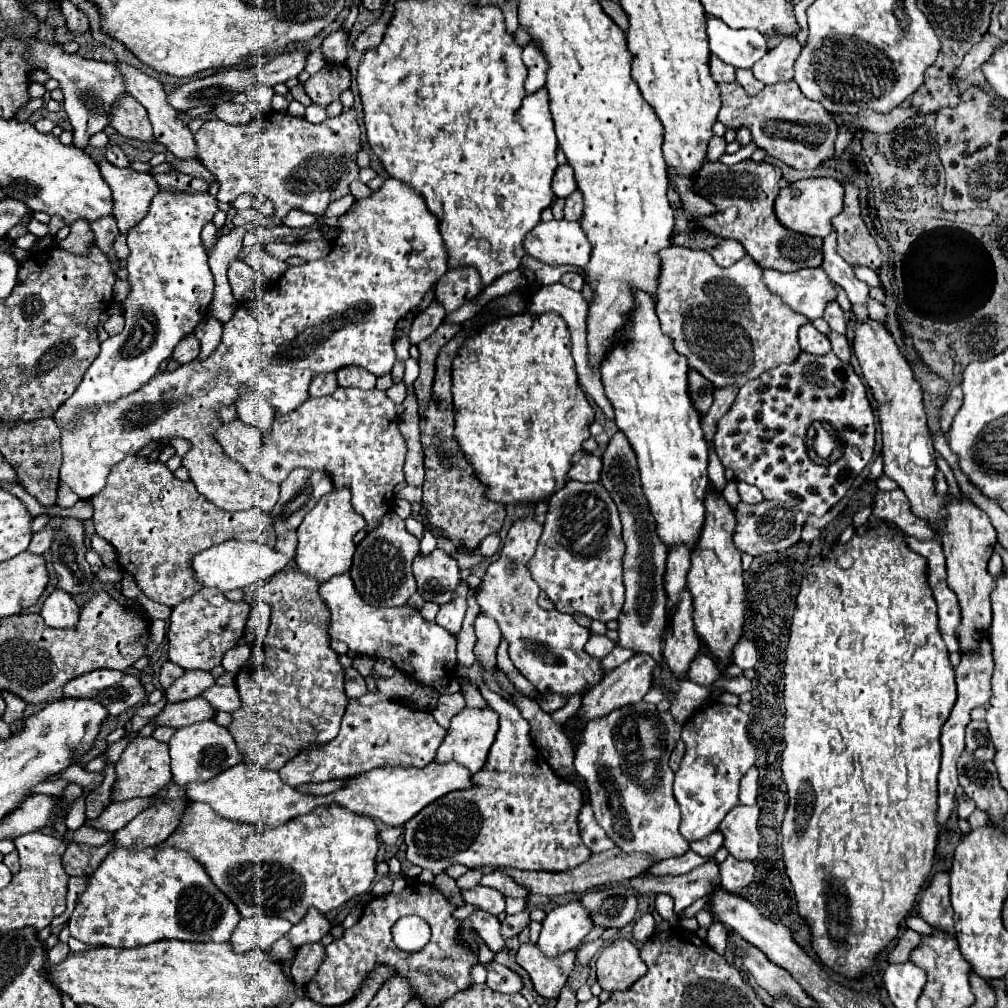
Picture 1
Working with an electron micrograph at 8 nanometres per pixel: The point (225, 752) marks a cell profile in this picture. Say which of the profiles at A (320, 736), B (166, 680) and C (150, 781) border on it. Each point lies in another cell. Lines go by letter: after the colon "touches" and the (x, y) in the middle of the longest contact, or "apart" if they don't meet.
A: touches (236, 744)
B: apart
C: touches (170, 760)

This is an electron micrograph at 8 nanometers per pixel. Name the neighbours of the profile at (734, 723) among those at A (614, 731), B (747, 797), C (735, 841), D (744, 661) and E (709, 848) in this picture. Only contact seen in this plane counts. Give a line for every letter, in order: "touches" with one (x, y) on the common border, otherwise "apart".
A: touches (679, 808)
B: touches (740, 780)
C: touches (726, 814)
D: apart
E: touches (703, 838)

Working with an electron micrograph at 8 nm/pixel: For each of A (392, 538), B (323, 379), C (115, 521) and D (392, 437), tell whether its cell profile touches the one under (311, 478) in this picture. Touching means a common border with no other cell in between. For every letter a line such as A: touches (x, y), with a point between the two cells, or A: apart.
A: apart
B: apart
C: touches (272, 520)
D: touches (311, 470)

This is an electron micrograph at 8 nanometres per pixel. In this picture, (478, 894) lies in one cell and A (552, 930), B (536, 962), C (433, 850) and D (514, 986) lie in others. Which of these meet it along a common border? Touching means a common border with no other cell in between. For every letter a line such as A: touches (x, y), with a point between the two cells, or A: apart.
A: apart
B: apart
C: apart
D: apart

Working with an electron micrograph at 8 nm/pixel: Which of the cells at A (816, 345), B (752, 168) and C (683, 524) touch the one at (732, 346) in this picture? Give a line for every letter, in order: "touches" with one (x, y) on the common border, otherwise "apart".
A: touches (798, 336)
B: touches (755, 260)
C: touches (668, 336)

